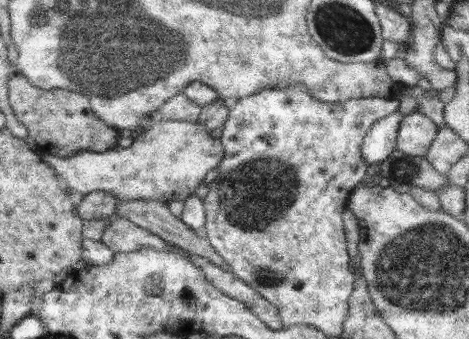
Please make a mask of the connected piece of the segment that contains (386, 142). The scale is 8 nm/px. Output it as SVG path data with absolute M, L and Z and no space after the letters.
M396 111L389 117L375 121L370 127L360 148L363 161L367 163L367 166L382 163L393 151L396 151L398 127L402 117L404 115Z

